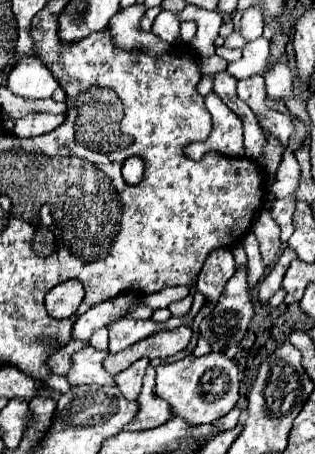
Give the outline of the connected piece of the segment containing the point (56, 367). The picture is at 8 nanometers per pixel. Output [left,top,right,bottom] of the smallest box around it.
[48,340,88,376]

